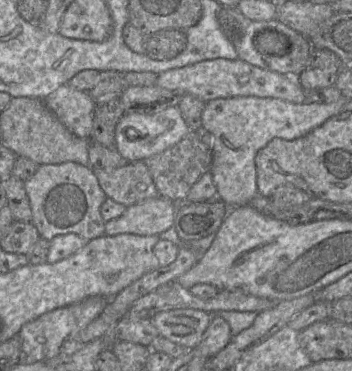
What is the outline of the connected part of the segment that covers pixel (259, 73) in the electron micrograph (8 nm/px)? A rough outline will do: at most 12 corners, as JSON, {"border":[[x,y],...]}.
{"border":[[216,58],[157,74],[208,102],[237,96],[300,104],[296,76]]}

